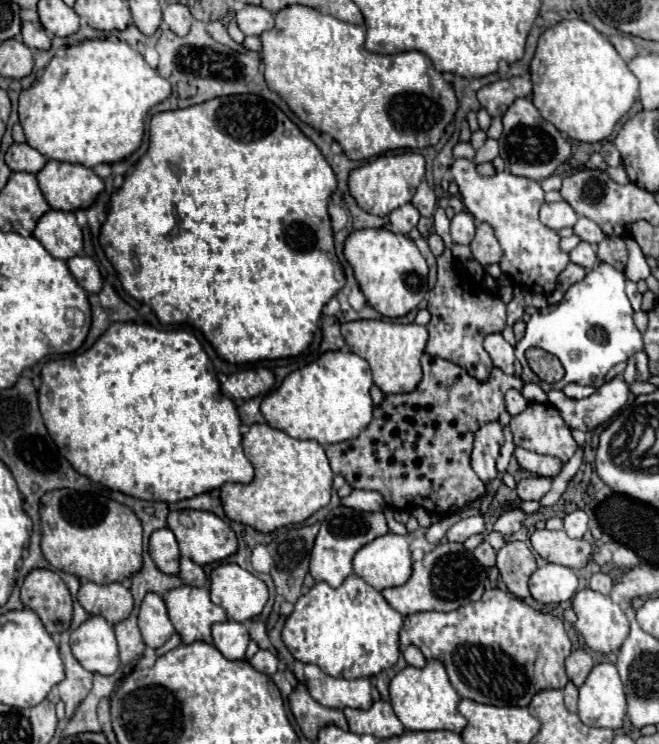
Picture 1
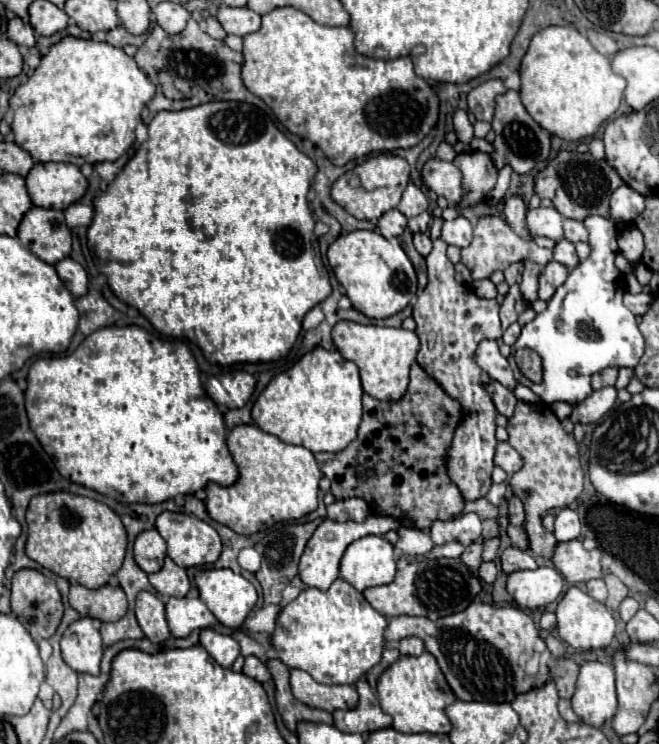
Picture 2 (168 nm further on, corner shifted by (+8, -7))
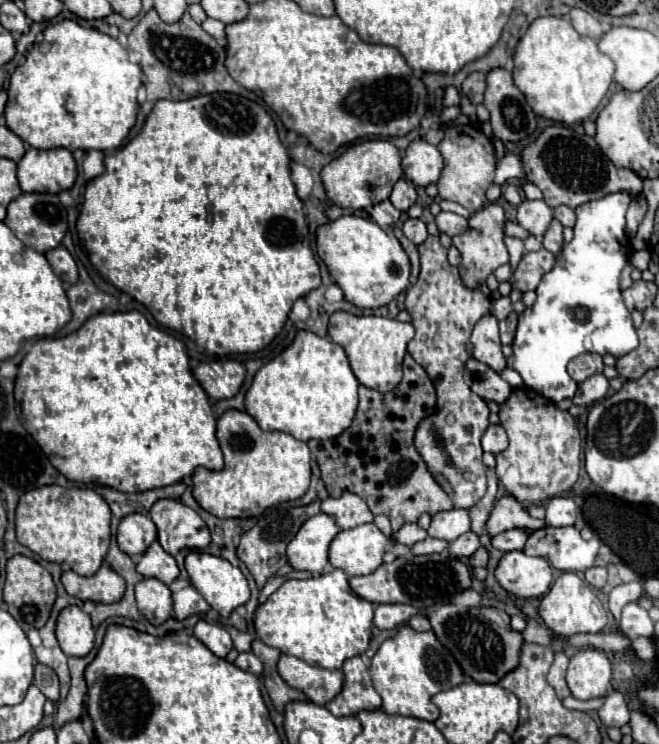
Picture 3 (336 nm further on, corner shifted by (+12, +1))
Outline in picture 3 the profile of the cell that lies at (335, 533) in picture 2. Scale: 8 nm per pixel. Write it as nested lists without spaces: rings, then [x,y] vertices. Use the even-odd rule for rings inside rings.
[[[316,514],[304,522],[296,538],[288,544],[286,556],[294,570],[322,574],[328,568],[328,546],[338,534],[336,522],[328,514]]]

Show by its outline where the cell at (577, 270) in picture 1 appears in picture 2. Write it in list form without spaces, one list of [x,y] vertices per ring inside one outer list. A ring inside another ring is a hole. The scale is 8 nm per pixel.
[[[548,262],[540,274],[540,290],[538,290],[538,296],[540,300],[546,300],[552,298],[552,294],[556,292],[556,288],[560,288],[568,278],[568,268],[562,266],[560,262]]]

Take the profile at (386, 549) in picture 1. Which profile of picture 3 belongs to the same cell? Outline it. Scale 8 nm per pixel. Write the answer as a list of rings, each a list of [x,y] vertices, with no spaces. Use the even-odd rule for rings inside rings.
[[[376,524],[354,526],[352,530],[340,530],[330,542],[328,560],[334,568],[344,570],[348,576],[372,574],[386,552],[388,538]]]

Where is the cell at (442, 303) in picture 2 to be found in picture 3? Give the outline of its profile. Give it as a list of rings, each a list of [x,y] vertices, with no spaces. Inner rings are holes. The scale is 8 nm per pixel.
[[[428,236],[426,242],[418,246],[418,252],[422,264],[420,278],[406,292],[406,310],[416,330],[408,342],[408,354],[424,366],[430,376],[436,388],[436,410],[420,420],[414,446],[434,480],[450,496],[454,508],[470,510],[486,492],[486,466],[482,464],[480,438],[488,428],[488,406],[464,384],[462,370],[466,360],[472,358],[472,328],[492,308],[492,302],[482,292],[472,292],[462,284],[458,270],[448,264],[446,248],[438,236]],[[448,414],[454,416],[454,422],[446,422]]]

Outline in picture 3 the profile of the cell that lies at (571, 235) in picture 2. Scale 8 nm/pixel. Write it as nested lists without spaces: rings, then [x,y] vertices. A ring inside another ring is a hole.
[[[556,206],[554,208],[554,218],[556,220],[560,220],[564,226],[574,226],[574,222],[576,222],[576,214],[574,214],[574,210],[572,208],[568,208],[568,206]]]

